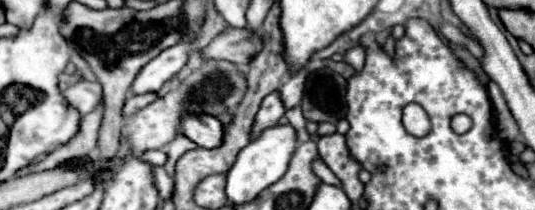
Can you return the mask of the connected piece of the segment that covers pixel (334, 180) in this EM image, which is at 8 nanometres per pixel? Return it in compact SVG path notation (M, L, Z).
M319 158L317 160L313 160L313 164L311 164L311 168L313 168L313 172L323 180L323 182L329 182L329 184L333 184L333 186L341 186L341 182L339 182L339 178L325 166L325 162L321 162Z

